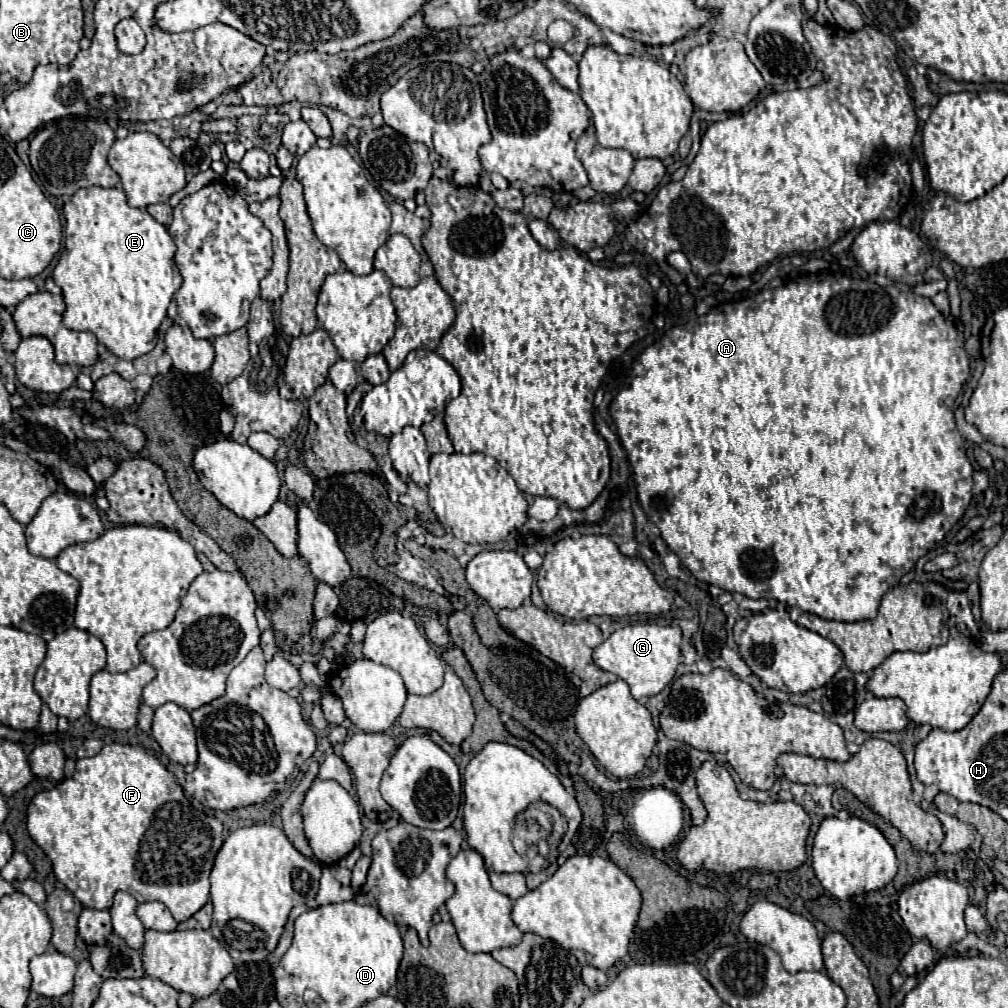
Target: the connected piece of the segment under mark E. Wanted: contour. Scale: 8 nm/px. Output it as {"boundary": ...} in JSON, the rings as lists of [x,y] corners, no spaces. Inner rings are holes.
{"boundary":[[[120,187],[78,189],[62,211],[66,217],[66,245],[52,277],[64,295],[64,325],[72,331],[92,331],[102,345],[126,361],[150,353],[156,345],[156,331],[166,317],[166,309],[182,285],[174,263],[176,245],[170,233],[144,209],[128,207],[126,193]]]}

